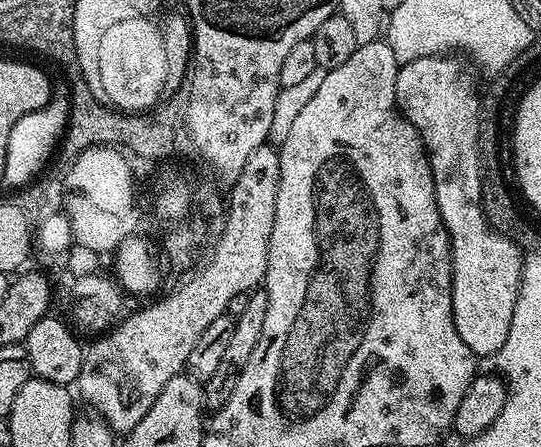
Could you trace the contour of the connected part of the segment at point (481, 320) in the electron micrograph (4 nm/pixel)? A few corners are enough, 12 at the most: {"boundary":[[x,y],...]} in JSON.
{"boundary":[[458,58],[401,63],[430,155],[460,340],[492,356],[522,283],[482,206],[482,98]]}

